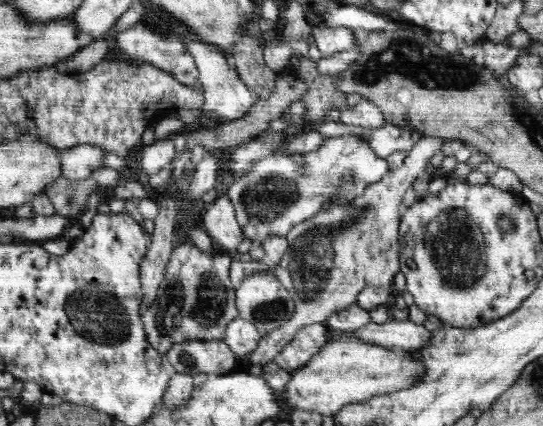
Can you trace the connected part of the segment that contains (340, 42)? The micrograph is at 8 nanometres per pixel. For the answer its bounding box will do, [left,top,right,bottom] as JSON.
[312,24,355,57]

